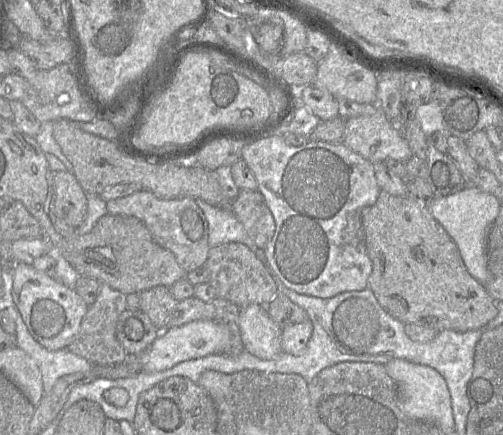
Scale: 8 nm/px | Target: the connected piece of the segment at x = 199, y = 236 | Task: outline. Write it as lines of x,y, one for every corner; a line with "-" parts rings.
140,190
131,195
107,201
106,208
107,214
127,215
140,219
154,241
173,253
179,266
186,272
205,265
210,249
208,222
195,198
161,199
149,190

